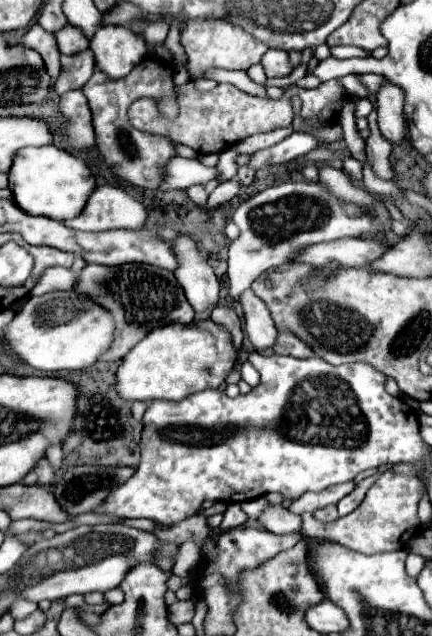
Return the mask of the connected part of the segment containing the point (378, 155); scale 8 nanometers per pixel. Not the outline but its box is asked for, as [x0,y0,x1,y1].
[366,110,394,180]

